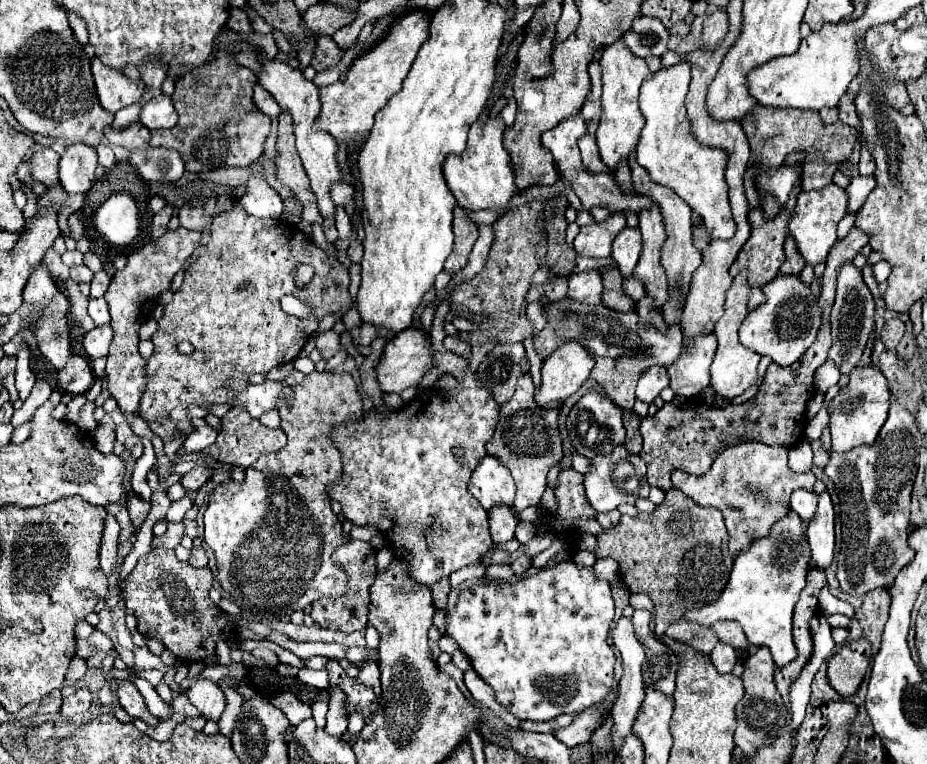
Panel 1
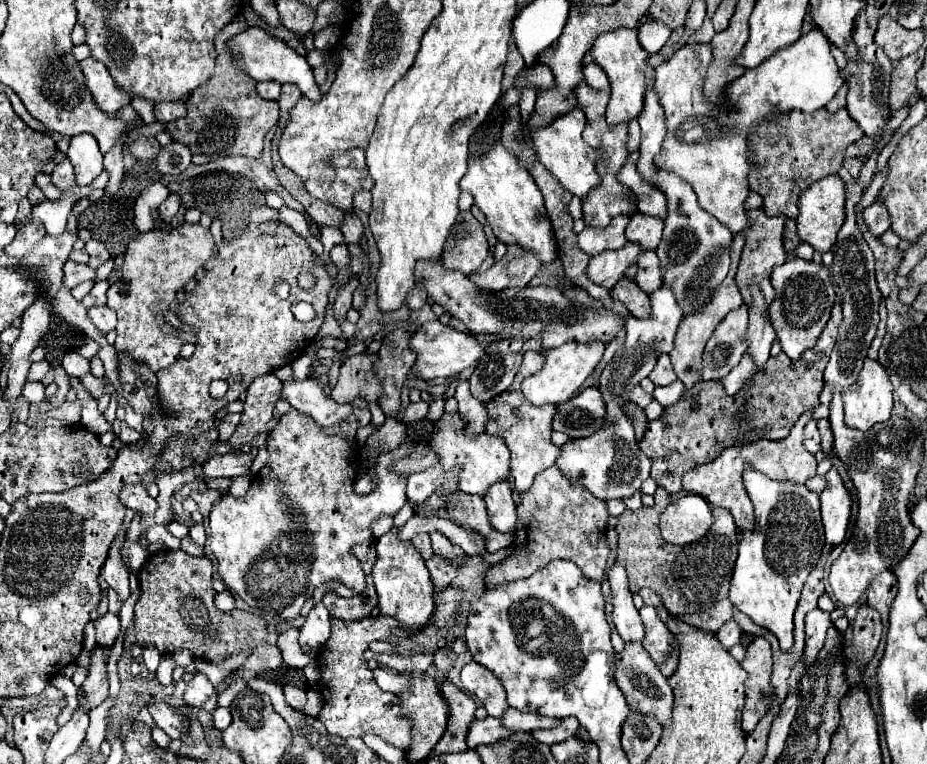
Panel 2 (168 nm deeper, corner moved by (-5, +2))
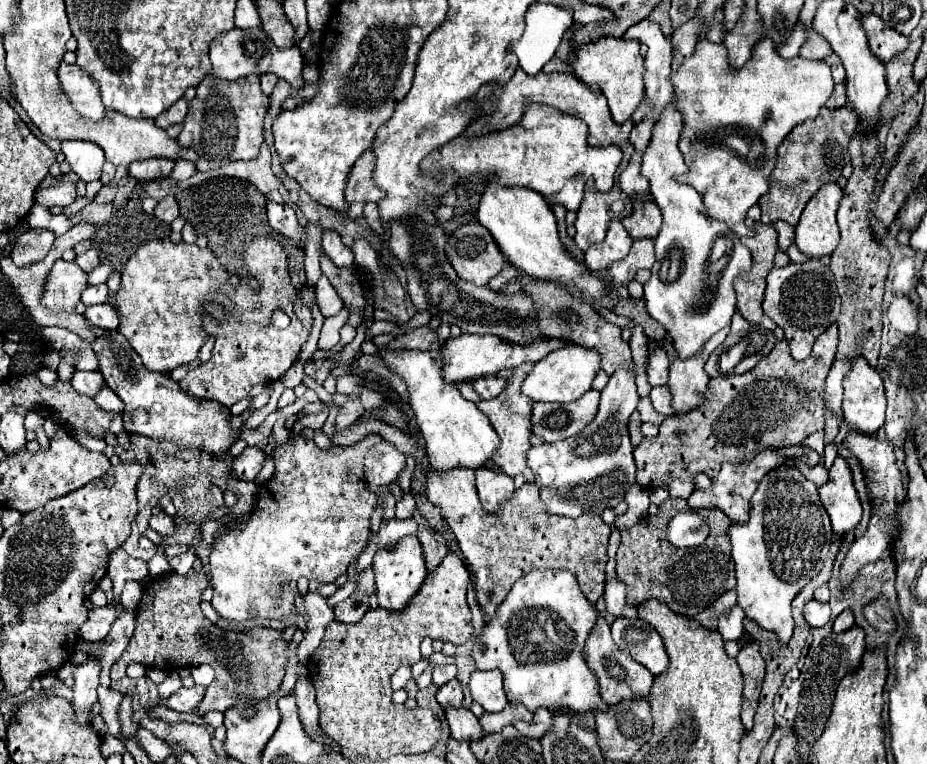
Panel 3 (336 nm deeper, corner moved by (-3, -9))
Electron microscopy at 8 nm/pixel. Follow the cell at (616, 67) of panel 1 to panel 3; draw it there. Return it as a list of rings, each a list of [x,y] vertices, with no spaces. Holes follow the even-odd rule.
[[[576,23],[572,27],[572,31],[568,31],[566,39],[562,41],[556,57],[564,63],[568,63],[572,67],[574,77],[578,77],[582,83],[590,85],[596,83],[600,87],[600,91],[604,93],[604,97],[608,99],[608,107],[610,113],[614,117],[616,123],[624,123],[626,119],[632,117],[632,113],[636,111],[638,103],[644,97],[644,59],[640,55],[640,43],[638,41],[630,41],[630,39],[622,39],[622,37],[600,37],[594,43],[584,43],[580,47],[572,47],[568,45],[568,39],[572,39],[574,29],[578,29],[580,25]]]

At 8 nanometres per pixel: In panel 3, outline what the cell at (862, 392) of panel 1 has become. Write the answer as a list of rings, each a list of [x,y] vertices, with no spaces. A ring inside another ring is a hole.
[[[862,355],[852,359],[852,367],[844,377],[842,411],[844,419],[866,435],[876,433],[884,425],[884,383]]]

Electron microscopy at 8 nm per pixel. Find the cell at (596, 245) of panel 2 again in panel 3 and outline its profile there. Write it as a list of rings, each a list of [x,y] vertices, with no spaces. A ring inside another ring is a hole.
[[[612,221],[608,225],[606,239],[584,253],[584,263],[594,271],[604,271],[614,261],[624,259],[630,247],[632,247],[632,239],[628,237],[628,231],[622,227],[620,221]]]

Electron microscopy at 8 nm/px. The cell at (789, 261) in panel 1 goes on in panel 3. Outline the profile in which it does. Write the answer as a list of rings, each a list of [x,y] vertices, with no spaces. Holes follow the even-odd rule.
[[[784,221],[774,223],[774,227],[778,233],[778,247],[782,251],[788,251],[788,247],[794,243],[794,227],[790,223],[784,223]]]

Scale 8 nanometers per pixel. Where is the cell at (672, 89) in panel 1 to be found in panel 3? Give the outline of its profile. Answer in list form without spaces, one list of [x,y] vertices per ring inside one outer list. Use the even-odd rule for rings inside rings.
[[[700,39],[696,51],[684,59],[676,73],[670,75],[670,81],[674,83],[674,91],[678,95],[676,107],[682,111],[684,117],[684,129],[680,133],[678,149],[688,165],[688,173],[680,175],[678,179],[692,185],[702,195],[706,213],[712,219],[724,221],[738,237],[752,235],[752,231],[744,225],[746,211],[756,205],[764,193],[768,193],[778,145],[798,123],[814,119],[826,99],[832,95],[834,81],[830,75],[830,67],[824,61],[820,63],[804,57],[782,59],[776,47],[772,47],[768,39],[762,39],[752,47],[752,57],[748,59],[748,65],[734,69],[728,63],[728,51],[724,45]]]

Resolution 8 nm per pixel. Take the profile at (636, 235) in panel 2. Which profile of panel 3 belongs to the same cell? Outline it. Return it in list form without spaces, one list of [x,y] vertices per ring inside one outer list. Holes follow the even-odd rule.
[[[650,195],[634,197],[632,201],[634,201],[632,215],[628,219],[624,219],[622,225],[626,227],[626,231],[632,239],[644,239],[644,237],[654,239],[660,233],[660,225],[662,225],[660,209],[656,207],[656,203]]]

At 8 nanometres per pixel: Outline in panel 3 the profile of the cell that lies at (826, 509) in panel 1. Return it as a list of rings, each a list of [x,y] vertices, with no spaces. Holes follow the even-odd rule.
[[[836,457],[834,465],[830,467],[828,483],[820,487],[820,501],[830,515],[836,535],[850,533],[862,519],[862,505],[852,483],[852,469],[848,467],[846,459]]]

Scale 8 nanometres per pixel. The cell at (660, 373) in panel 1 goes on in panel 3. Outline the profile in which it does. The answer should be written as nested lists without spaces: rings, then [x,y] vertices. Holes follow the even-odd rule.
[[[652,351],[652,355],[648,357],[648,367],[646,367],[648,381],[652,387],[666,385],[668,367],[670,367],[670,359],[668,359],[666,351]]]

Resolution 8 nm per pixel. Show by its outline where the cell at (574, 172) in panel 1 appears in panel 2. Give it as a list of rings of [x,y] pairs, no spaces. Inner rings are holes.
[[[574,108],[572,112],[558,116],[548,128],[538,128],[532,132],[532,144],[534,144],[538,160],[546,166],[546,170],[550,170],[558,178],[558,182],[566,190],[570,190],[572,194],[576,194],[580,198],[584,198],[594,186],[598,186],[602,182],[598,172],[594,170],[598,150],[590,148],[580,136],[584,126],[586,126],[586,116],[584,116],[582,108]]]

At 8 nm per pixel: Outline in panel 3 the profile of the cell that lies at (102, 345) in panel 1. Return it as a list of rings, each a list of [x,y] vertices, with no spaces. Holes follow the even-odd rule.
[[[100,303],[100,305],[92,305],[86,309],[84,313],[96,327],[100,329],[106,329],[106,331],[112,331],[118,327],[118,315],[116,315],[116,309],[114,305],[110,303]]]

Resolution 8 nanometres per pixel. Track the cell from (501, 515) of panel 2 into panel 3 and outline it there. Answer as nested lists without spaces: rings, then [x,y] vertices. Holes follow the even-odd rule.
[[[480,467],[480,471],[476,471],[476,485],[480,503],[488,513],[494,513],[514,491],[514,479],[510,475],[488,467]]]

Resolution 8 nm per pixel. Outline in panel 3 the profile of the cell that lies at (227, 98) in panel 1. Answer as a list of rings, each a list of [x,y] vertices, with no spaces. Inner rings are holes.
[[[206,75],[196,87],[196,97],[190,101],[184,129],[178,135],[180,145],[192,145],[200,155],[196,169],[210,171],[238,159],[258,157],[264,141],[264,117],[268,111],[268,97],[260,91],[260,79],[224,81]]]

